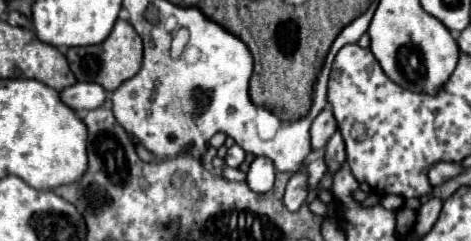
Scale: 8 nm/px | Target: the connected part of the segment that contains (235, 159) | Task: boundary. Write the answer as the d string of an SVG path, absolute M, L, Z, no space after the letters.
M239 145L229 147L229 151L227 151L227 155L225 155L225 163L227 163L229 167L239 167L239 165L243 163L243 159L245 159L245 151L243 151Z

